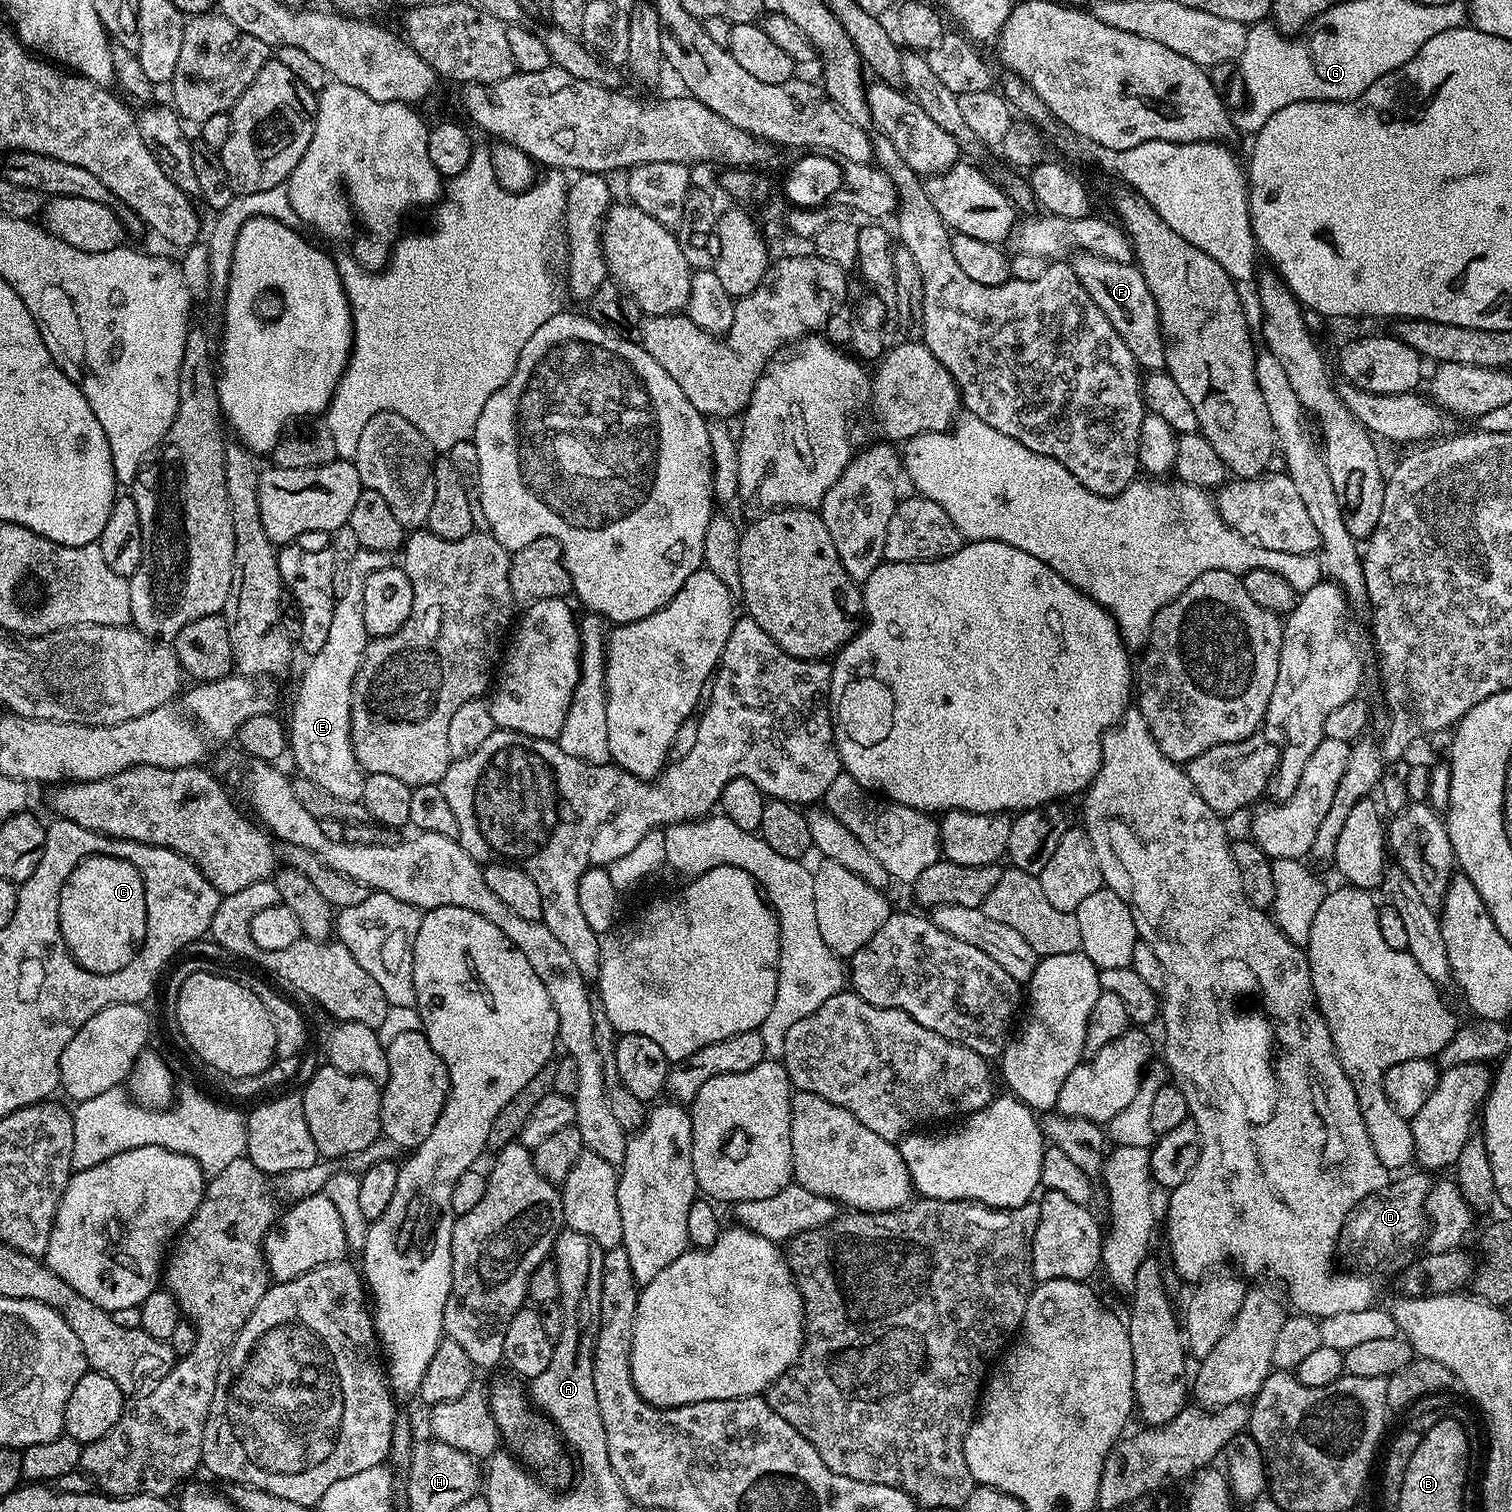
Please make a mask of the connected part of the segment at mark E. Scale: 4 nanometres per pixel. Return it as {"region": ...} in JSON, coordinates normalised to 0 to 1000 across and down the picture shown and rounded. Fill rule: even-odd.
{"region":[[[238,362],[237,366],[234,366],[229,390],[222,396],[221,409],[218,411],[218,422],[216,422],[216,427],[213,427],[213,430],[210,430],[210,433],[203,437],[204,439],[201,442],[196,464],[193,466],[193,477],[191,476],[189,479],[192,500],[193,497],[193,503],[196,508],[195,510],[227,529],[238,530],[242,513],[234,499],[231,485],[233,450],[239,440],[245,423],[240,407],[242,382],[247,380],[247,377],[257,375],[257,373],[256,365]]]}

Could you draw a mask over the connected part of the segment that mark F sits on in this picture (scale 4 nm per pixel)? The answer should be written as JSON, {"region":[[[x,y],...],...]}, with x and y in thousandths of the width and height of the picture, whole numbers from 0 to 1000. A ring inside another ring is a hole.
{"region":[[[720,167],[710,169],[708,174],[713,187],[718,189],[718,194],[724,197],[724,202],[726,202],[726,205],[734,210],[734,216],[739,218],[742,226],[745,226],[755,244],[769,244],[771,225],[767,220],[766,202],[751,175],[740,175]]]}

